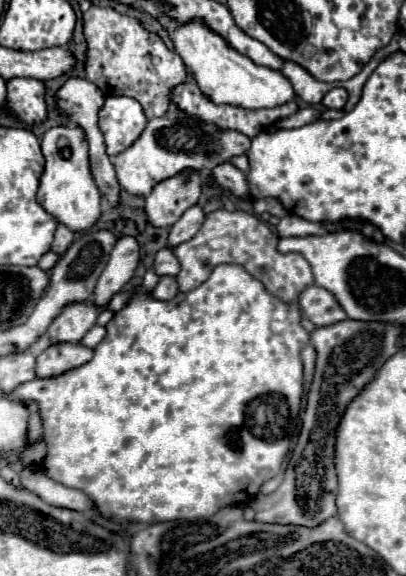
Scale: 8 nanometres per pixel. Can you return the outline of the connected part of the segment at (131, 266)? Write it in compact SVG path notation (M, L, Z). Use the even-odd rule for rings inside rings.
M120 236L114 250L110 252L110 260L104 272L98 278L94 290L94 304L104 306L120 288L132 278L138 264L140 246L134 236Z

